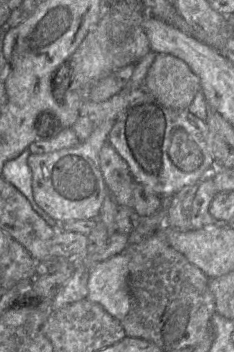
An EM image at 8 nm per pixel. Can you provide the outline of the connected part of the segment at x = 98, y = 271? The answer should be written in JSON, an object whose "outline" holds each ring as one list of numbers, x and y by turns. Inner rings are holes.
{"outline":[[125,253,115,255,103,262,94,264,89,270,88,300,100,304,114,318,122,321,131,308,129,290,129,260]]}

